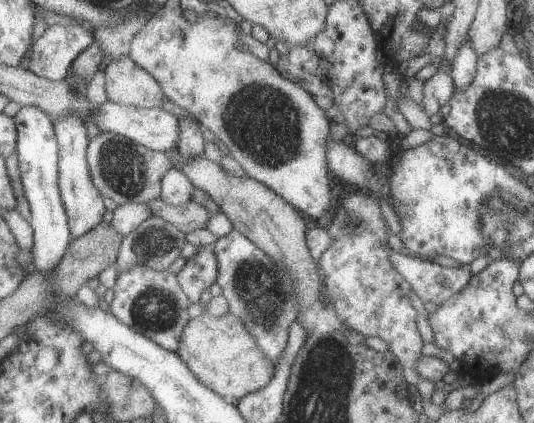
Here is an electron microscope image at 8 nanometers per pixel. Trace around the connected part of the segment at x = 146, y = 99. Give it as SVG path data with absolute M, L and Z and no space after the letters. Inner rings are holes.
M131 56L110 64L106 74L106 91L110 101L144 108L161 108L166 100L159 82Z

